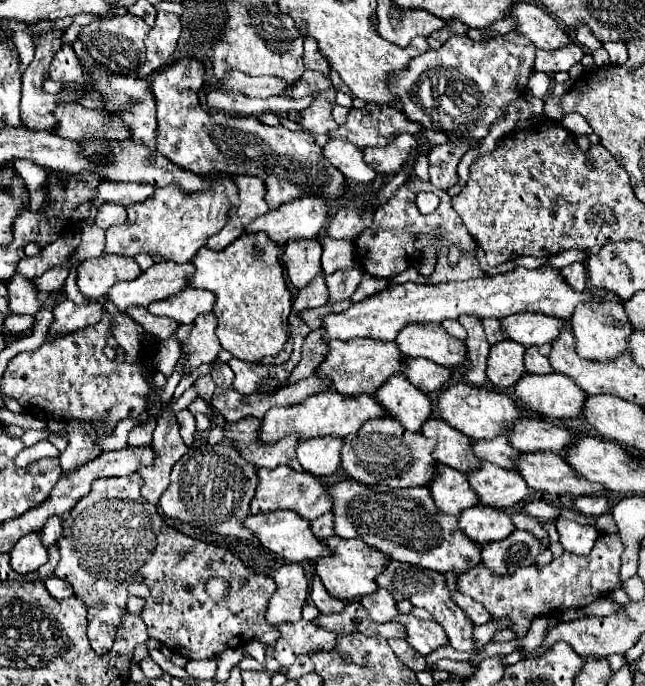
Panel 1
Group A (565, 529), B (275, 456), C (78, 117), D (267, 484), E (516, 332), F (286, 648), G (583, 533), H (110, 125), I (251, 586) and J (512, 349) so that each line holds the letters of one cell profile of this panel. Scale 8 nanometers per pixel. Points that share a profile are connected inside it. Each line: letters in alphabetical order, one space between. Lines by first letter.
A G
B
C H
D
E
F
I
J

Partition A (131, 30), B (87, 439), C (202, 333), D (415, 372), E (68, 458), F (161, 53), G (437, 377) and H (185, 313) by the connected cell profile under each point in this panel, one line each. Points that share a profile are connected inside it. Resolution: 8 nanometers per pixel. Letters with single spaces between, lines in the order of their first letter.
A
B E
C
D G
F
H

